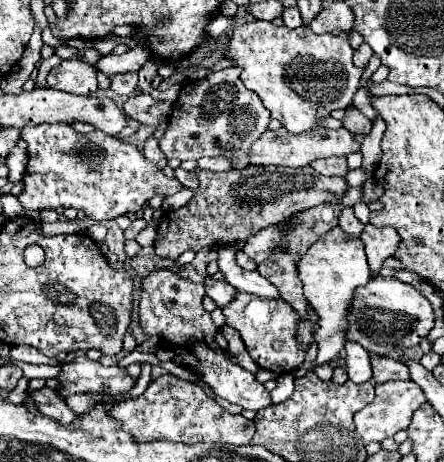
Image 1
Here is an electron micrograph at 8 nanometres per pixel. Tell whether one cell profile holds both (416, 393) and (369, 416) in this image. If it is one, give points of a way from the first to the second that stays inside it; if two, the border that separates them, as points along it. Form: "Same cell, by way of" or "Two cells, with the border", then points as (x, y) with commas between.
Same cell, by way of (392, 415)

